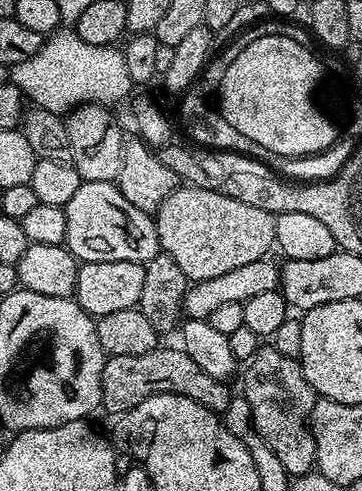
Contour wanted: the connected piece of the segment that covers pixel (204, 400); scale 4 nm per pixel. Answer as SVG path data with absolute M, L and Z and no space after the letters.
M159 346L147 354L108 357L101 379L101 403L104 411L120 414L139 406L139 402L148 396L170 392L183 394L183 398L191 398L199 402L199 406L207 406L207 410L224 414L231 399L229 387L226 381L211 378L211 374L207 374L196 362L191 362L184 348Z

